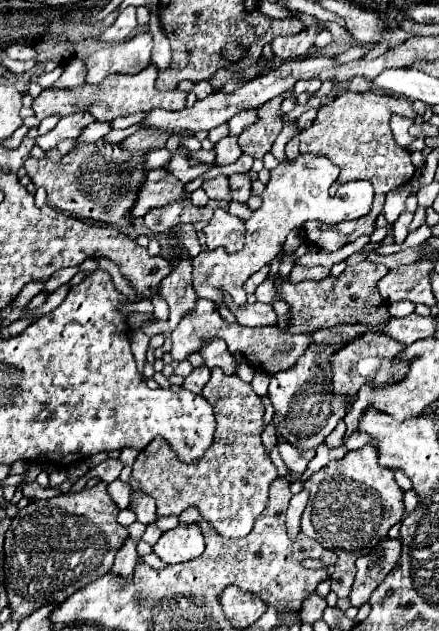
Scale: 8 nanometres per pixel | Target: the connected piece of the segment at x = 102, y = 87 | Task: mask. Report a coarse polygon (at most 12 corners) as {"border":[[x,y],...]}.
{"border":[[157,68],[101,84],[45,88],[35,118],[87,110],[99,122],[153,108],[183,110],[187,92],[159,92]]}

